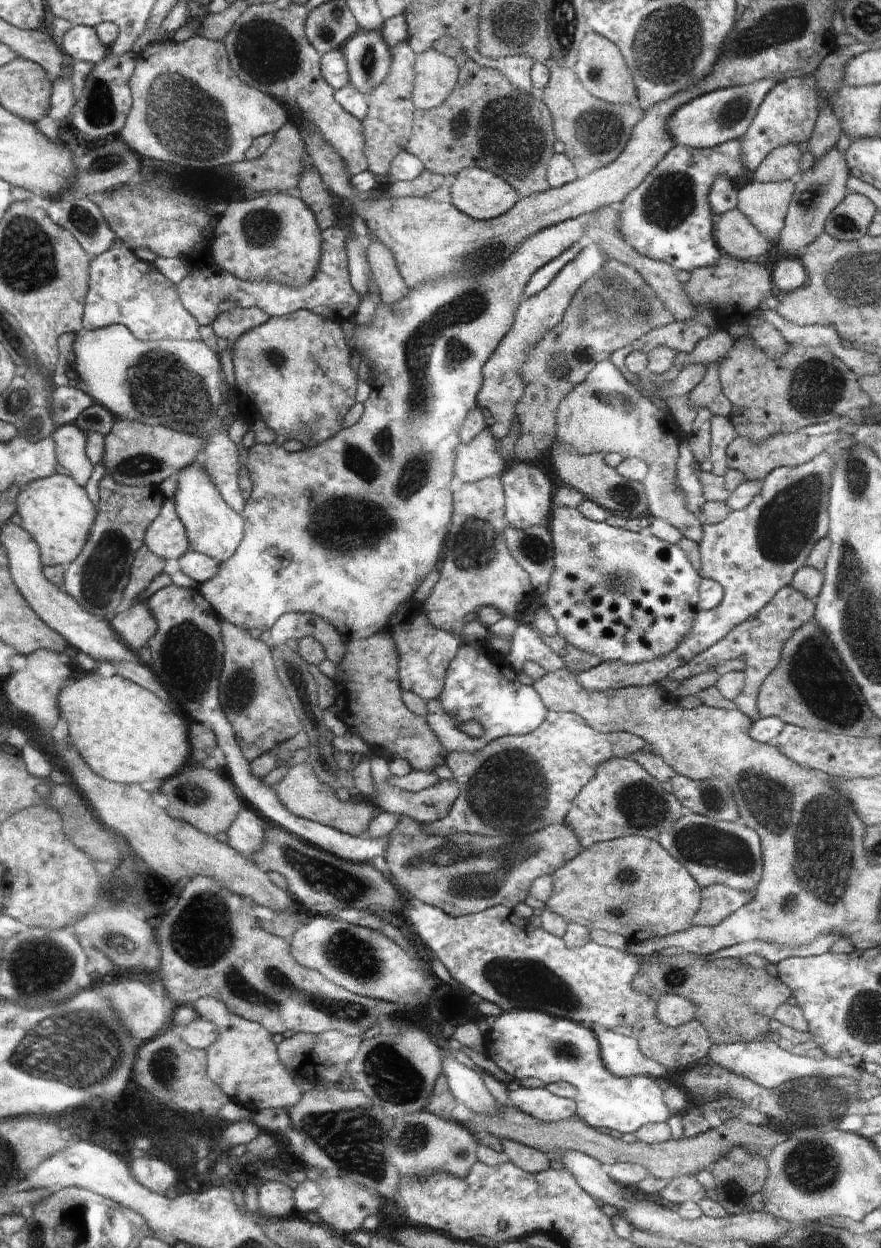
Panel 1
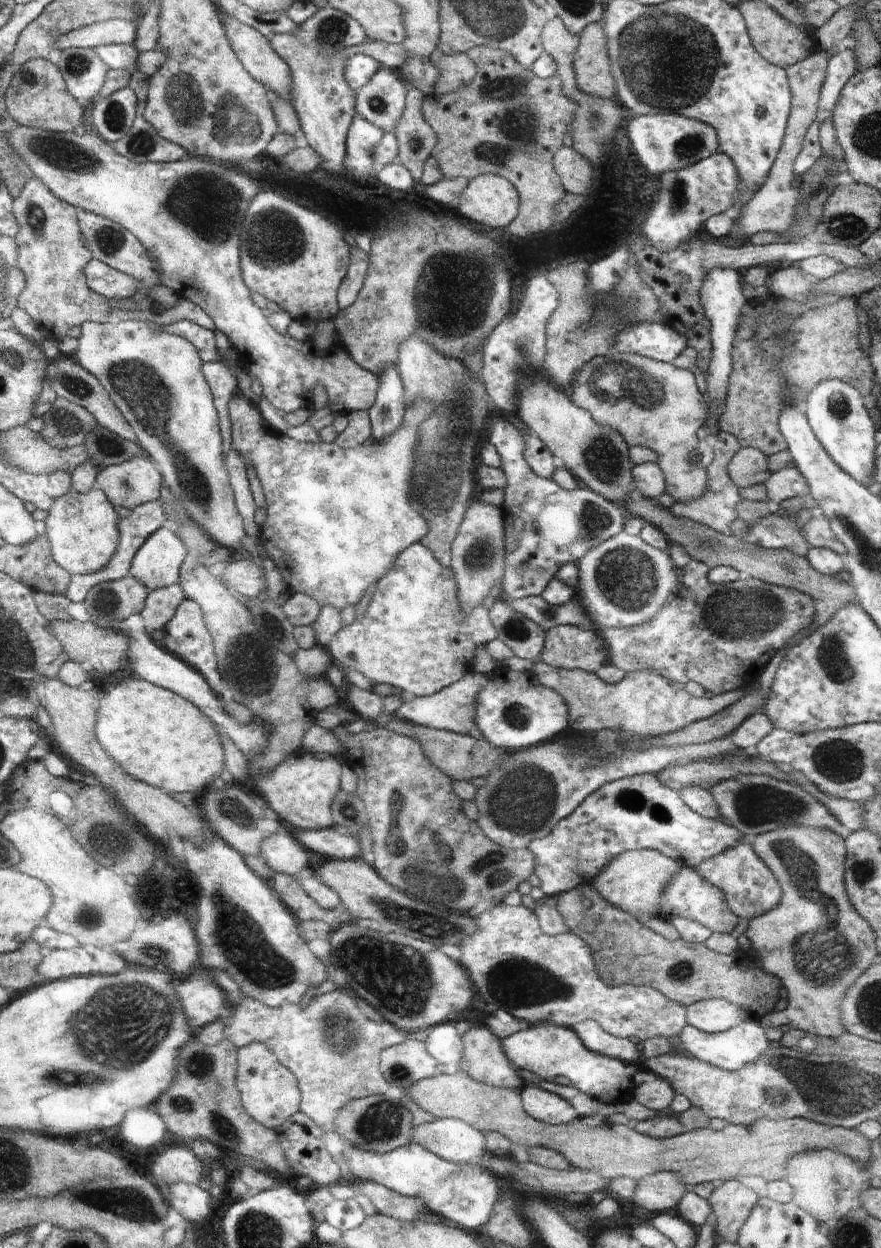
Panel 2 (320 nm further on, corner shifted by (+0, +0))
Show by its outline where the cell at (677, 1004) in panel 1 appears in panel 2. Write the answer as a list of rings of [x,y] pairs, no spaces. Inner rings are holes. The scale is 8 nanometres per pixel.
[[[708,999],[686,1008],[688,1024],[707,1033],[719,1033],[738,1026],[748,1014],[726,999]]]

